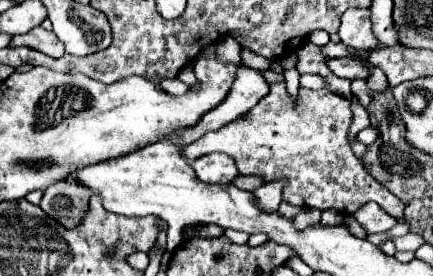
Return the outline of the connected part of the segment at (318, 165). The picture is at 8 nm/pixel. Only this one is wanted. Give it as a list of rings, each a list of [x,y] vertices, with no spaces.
[[[276,83],[270,87],[270,93],[266,97],[262,97],[248,113],[244,113],[240,119],[220,127],[218,131],[208,131],[204,133],[200,139],[182,145],[180,153],[184,159],[194,161],[206,153],[226,153],[236,161],[238,173],[240,175],[258,175],[264,179],[264,183],[276,181],[280,177],[286,177],[290,183],[284,189],[284,199],[294,203],[294,205],[302,205],[302,207],[316,207],[316,209],[338,209],[344,215],[352,215],[356,213],[362,205],[374,201],[378,203],[386,213],[390,213],[392,217],[402,217],[402,201],[392,195],[386,187],[382,187],[364,167],[364,163],[352,153],[352,147],[348,143],[348,129],[352,123],[352,109],[350,109],[352,101],[332,93],[330,89],[322,87],[318,91],[314,89],[302,89],[298,97],[294,99],[292,95],[288,95],[286,85],[284,83]]]

